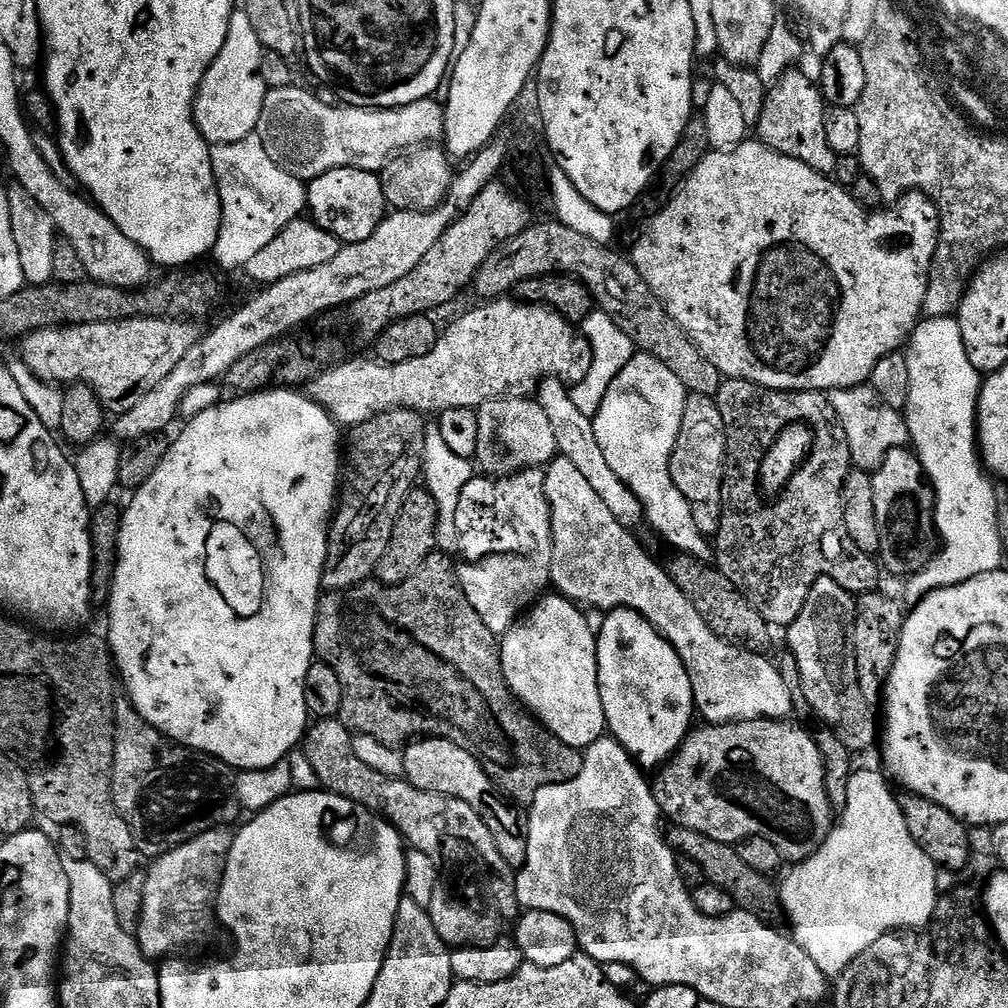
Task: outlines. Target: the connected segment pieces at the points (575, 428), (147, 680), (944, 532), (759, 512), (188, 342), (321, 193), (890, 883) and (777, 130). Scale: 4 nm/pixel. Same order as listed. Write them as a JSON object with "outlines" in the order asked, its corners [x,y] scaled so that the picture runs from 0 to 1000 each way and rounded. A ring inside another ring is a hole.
{"outlines":[[[[549,371],[537,379],[534,386],[534,399],[542,410],[542,415],[546,415],[546,423],[550,426],[552,447],[569,458],[569,463],[585,477],[585,483],[592,488],[593,494],[597,494],[597,498],[601,498],[605,510],[609,510],[609,514],[613,514],[619,524],[631,526],[641,516],[637,498],[627,489],[625,482],[621,482],[621,478],[617,478],[617,474],[613,474],[613,470],[605,466],[605,458],[601,458],[601,450],[597,450],[597,442],[593,442],[593,435],[589,432],[587,414],[576,411],[569,400],[564,382],[560,382],[556,375]]],[[[286,383],[267,385],[261,389],[248,389],[238,391],[233,394],[235,397],[223,396],[221,399],[212,402],[206,407],[201,407],[194,414],[188,416],[180,427],[179,434],[172,436],[167,441],[165,454],[161,454],[161,462],[149,470],[149,474],[140,484],[134,485],[130,489],[131,497],[127,500],[127,505],[122,505],[119,513],[119,533],[117,534],[117,546],[115,547],[115,568],[111,578],[111,592],[107,594],[105,606],[107,606],[107,627],[105,634],[110,642],[113,652],[114,662],[117,664],[118,674],[127,682],[126,693],[131,695],[131,699],[153,720],[162,730],[167,730],[174,734],[176,738],[184,738],[186,742],[191,742],[194,746],[202,746],[206,750],[211,750],[213,754],[218,754],[226,758],[232,764],[256,764],[257,762],[267,762],[276,756],[285,754],[288,747],[295,745],[299,741],[300,735],[308,721],[308,707],[304,700],[304,688],[302,688],[302,678],[304,677],[304,665],[312,657],[312,621],[313,620],[313,604],[317,601],[319,590],[319,580],[317,574],[321,568],[321,559],[325,553],[325,525],[331,511],[331,505],[335,500],[335,481],[339,476],[339,433],[329,412],[318,401],[313,401],[310,394],[298,387],[291,387]]],[[[914,316],[899,342],[899,352],[903,363],[901,436],[925,481],[929,493],[929,532],[932,539],[937,539],[914,567],[900,572],[902,596],[908,597],[932,583],[989,566],[998,547],[991,534],[988,484],[979,476],[970,447],[968,406],[972,404],[974,371],[958,355],[951,316]]],[[[722,375],[715,380],[712,391],[708,396],[712,403],[712,411],[716,411],[718,426],[722,428],[722,436],[726,439],[724,444],[725,463],[719,467],[718,481],[716,482],[716,510],[714,511],[713,526],[708,533],[708,560],[714,568],[722,573],[727,578],[728,583],[748,601],[752,609],[755,609],[757,615],[762,618],[763,622],[770,623],[772,621],[774,625],[781,623],[791,615],[792,609],[796,607],[800,593],[803,592],[804,585],[808,581],[808,577],[817,571],[823,572],[825,576],[835,581],[837,585],[846,589],[870,586],[874,582],[873,567],[875,568],[875,563],[871,559],[870,553],[852,546],[839,527],[839,520],[837,518],[837,476],[841,473],[842,467],[846,463],[846,458],[845,451],[843,450],[843,442],[839,438],[839,427],[835,427],[835,419],[831,419],[831,411],[827,411],[827,403],[821,398],[820,392],[815,389],[773,389],[767,385],[752,383],[743,377],[727,377]],[[785,421],[801,421],[806,426],[806,445],[802,453],[798,455],[798,461],[787,470],[784,478],[778,483],[778,487],[767,495],[770,497],[766,501],[758,500],[759,493],[752,483],[754,459],[757,458],[758,451],[764,446],[766,438],[770,437],[772,431],[776,427],[780,427],[780,423],[784,423]]],[[[141,314],[139,316],[101,319],[95,321],[81,321],[73,322],[71,324],[59,324],[50,326],[40,326],[37,329],[30,330],[22,337],[19,342],[19,352],[24,358],[24,362],[34,370],[39,376],[43,377],[45,381],[55,381],[57,383],[70,383],[73,381],[86,381],[88,385],[93,387],[93,391],[99,397],[99,402],[107,411],[118,411],[129,407],[129,403],[137,403],[137,399],[145,391],[149,391],[149,387],[153,387],[161,379],[161,375],[168,374],[169,370],[173,367],[173,363],[177,363],[177,359],[181,359],[181,354],[185,352],[185,347],[188,347],[188,343],[192,343],[198,338],[200,332],[199,326],[194,326],[195,323],[189,316],[159,316],[157,314]]],[[[332,167],[309,179],[305,188],[305,213],[316,226],[331,232],[338,243],[363,240],[382,216],[383,199],[374,172],[354,167]]],[[[853,761],[846,765],[841,799],[832,807],[819,835],[815,835],[813,843],[802,852],[793,854],[787,860],[790,862],[779,871],[778,878],[775,876],[772,881],[777,904],[780,909],[782,905],[782,913],[786,916],[785,928],[792,938],[805,946],[821,966],[839,963],[847,950],[867,938],[867,935],[871,935],[871,931],[879,926],[916,922],[916,917],[924,918],[929,908],[931,862],[915,843],[915,839],[907,835],[899,819],[897,806],[893,803],[890,787],[885,787],[886,779],[882,771],[876,765],[873,766]]],[[[787,69],[761,88],[756,105],[756,117],[752,124],[753,138],[762,147],[780,153],[800,165],[818,173],[825,173],[830,153],[819,141],[817,112],[819,100],[811,80],[795,69]]]]}

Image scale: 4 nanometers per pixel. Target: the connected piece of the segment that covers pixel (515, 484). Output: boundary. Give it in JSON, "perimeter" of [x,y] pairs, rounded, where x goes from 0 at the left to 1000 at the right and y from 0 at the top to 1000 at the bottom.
{"perimeter":[[[523,464],[509,472],[495,474],[469,471],[458,486],[458,494],[464,496],[462,516],[470,508],[468,504],[472,494],[468,492],[494,492],[494,498],[504,498],[510,502],[508,510],[516,518],[452,520],[458,548],[460,544],[460,557],[453,559],[458,585],[466,601],[470,601],[474,613],[478,613],[488,627],[502,629],[517,614],[521,604],[531,600],[541,590],[548,574],[548,511],[540,485],[540,468],[535,464]]]}

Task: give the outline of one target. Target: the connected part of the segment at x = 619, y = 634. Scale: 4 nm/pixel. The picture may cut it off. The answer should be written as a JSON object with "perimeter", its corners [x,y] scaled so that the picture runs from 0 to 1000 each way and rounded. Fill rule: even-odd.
{"perimeter":[[[608,603],[599,612],[599,620],[591,633],[591,656],[593,657],[593,677],[597,688],[597,704],[602,725],[626,748],[636,763],[654,763],[663,757],[673,745],[675,737],[683,731],[688,721],[688,685],[685,681],[685,669],[677,661],[677,653],[661,637],[659,630],[637,609],[624,603]]]}

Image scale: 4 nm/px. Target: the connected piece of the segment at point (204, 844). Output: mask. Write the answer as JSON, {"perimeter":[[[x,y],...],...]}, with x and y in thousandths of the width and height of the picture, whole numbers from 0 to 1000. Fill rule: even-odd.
{"perimeter":[[[225,820],[209,821],[150,854],[137,922],[137,936],[144,948],[161,950],[176,938],[184,938],[206,925],[210,912],[210,885],[214,885],[218,857],[222,857],[222,848],[228,847],[231,832],[231,826]]]}

